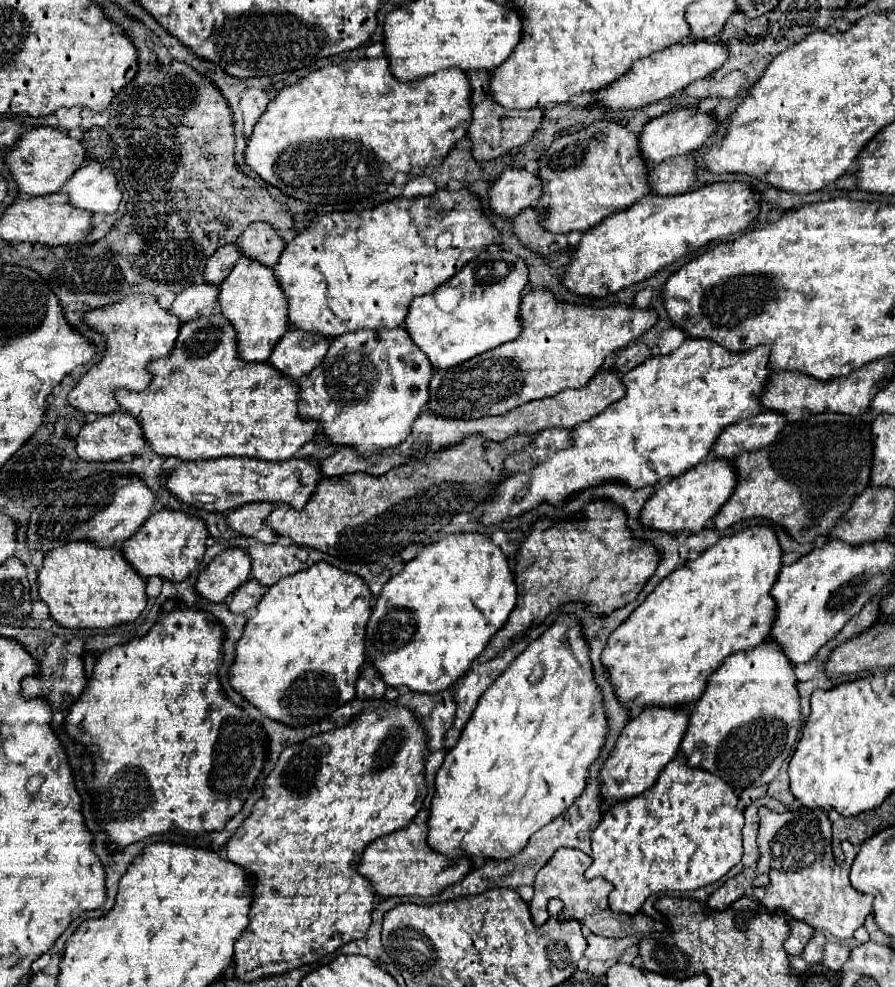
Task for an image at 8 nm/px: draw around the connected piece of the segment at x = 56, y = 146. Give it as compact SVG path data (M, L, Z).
M36 127L18 139L16 147L10 149L10 153L6 155L4 163L8 165L10 175L16 181L20 193L40 197L58 193L68 181L68 177L72 177L72 173L84 165L84 155L86 147L78 139L72 139L64 131L52 127Z

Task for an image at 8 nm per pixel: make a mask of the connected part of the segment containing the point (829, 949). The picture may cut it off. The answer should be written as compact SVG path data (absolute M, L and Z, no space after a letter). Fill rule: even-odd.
M832 941L832 943L826 943L822 963L824 963L826 967L830 967L832 971L840 971L842 965L848 961L848 957L850 957L850 947Z

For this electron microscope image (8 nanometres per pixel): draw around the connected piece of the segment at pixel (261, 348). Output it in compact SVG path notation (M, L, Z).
M240 257L230 275L220 285L220 313L236 331L238 357L246 363L264 363L272 353L272 345L288 331L288 301L274 279L274 271L258 261Z

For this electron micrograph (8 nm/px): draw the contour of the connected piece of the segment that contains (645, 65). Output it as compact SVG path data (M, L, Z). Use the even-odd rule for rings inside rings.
M688 41L688 43L678 43L672 45L664 51L652 53L646 59L640 59L632 65L620 81L614 81L614 85L608 85L594 93L594 105L602 105L610 111L626 111L626 109L640 109L650 103L658 103L676 91L682 91L696 79L704 79L712 75L724 61L728 59L728 47L722 43L712 43L712 41Z

